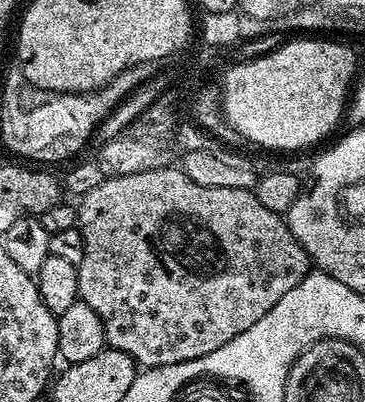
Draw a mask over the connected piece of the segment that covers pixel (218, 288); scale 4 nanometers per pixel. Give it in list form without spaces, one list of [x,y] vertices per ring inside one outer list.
[[[164,164],[152,170],[135,172],[134,174],[107,176],[103,184],[99,184],[95,188],[91,188],[86,194],[80,195],[79,205],[77,206],[76,227],[81,231],[81,243],[83,244],[83,256],[81,257],[81,263],[77,265],[77,275],[79,276],[78,299],[85,302],[87,308],[91,308],[99,316],[99,320],[103,320],[106,347],[131,356],[134,363],[141,368],[179,364],[187,360],[195,360],[199,356],[207,356],[207,352],[215,352],[215,348],[223,348],[223,344],[227,344],[227,340],[235,340],[235,336],[239,336],[239,332],[247,332],[247,328],[251,328],[251,324],[256,324],[262,316],[267,316],[267,312],[271,312],[271,308],[275,308],[275,304],[279,304],[279,296],[284,296],[287,292],[291,292],[291,288],[295,288],[295,284],[299,284],[299,280],[303,280],[311,273],[311,263],[307,252],[301,247],[299,240],[295,240],[288,221],[282,215],[265,208],[259,202],[253,190],[244,190],[243,188],[203,188],[203,184],[195,184],[195,180],[188,178],[176,165]]]

